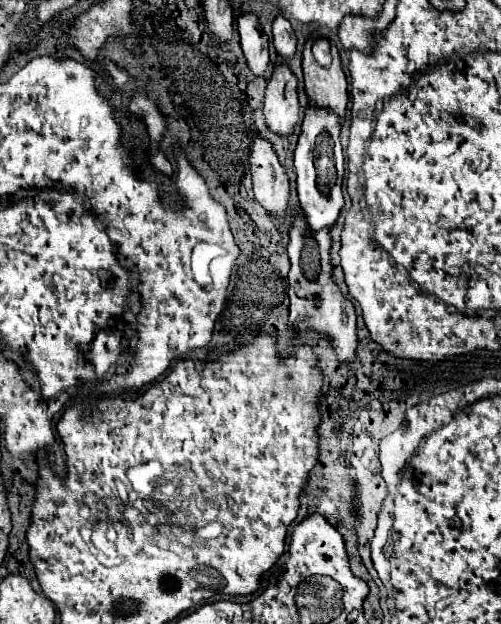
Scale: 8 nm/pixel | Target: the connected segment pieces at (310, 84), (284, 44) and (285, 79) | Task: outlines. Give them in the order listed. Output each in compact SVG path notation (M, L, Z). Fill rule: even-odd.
M306 39L302 51L302 69L304 69L304 85L306 95L318 107L326 107L340 117L344 117L348 95L346 95L346 75L340 65L338 49L332 47L332 63L328 67L320 67L310 51L312 41Z
M278 15L272 23L272 43L282 57L290 57L296 51L296 35L290 21Z
M286 63L276 65L266 87L264 115L268 127L278 135L290 135L294 131L294 125L298 123L300 107L296 87L298 79L290 71L290 67Z

